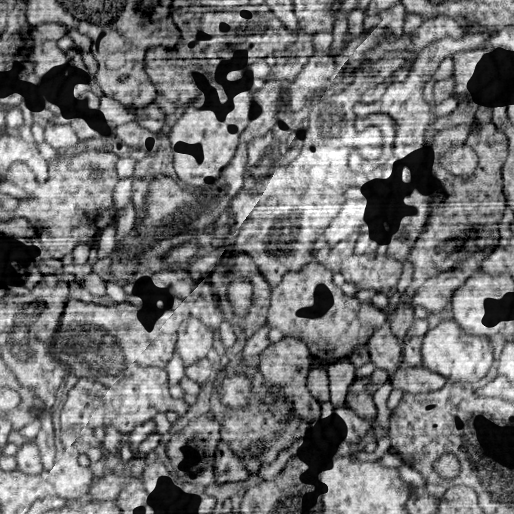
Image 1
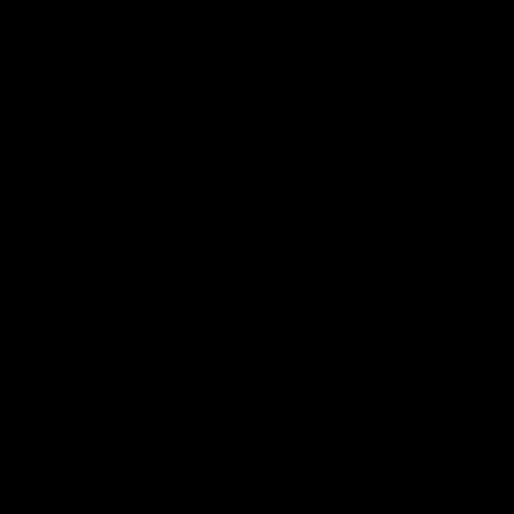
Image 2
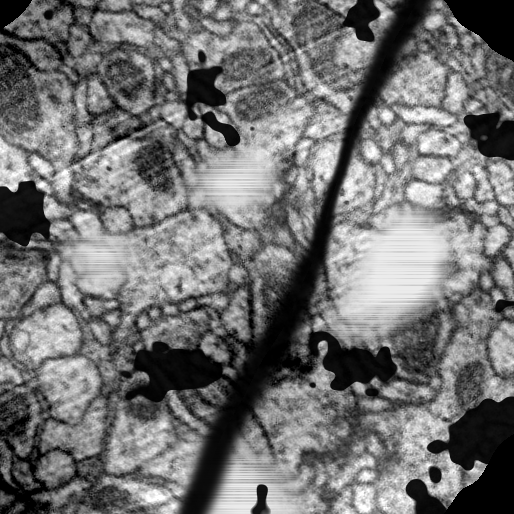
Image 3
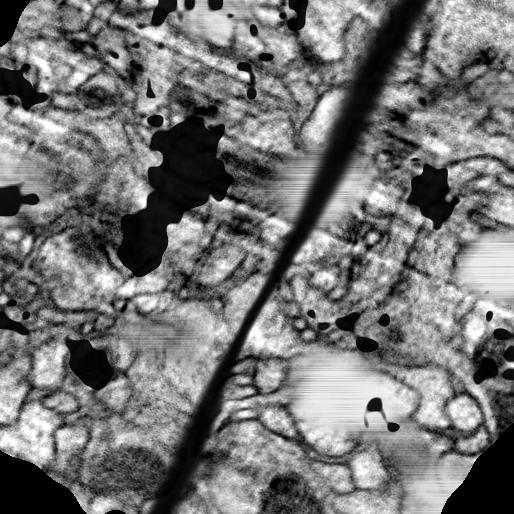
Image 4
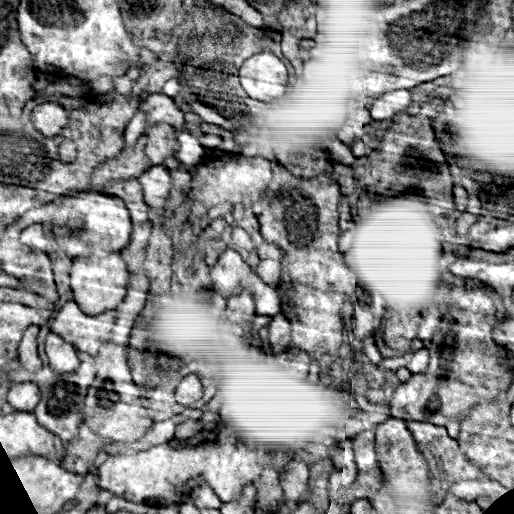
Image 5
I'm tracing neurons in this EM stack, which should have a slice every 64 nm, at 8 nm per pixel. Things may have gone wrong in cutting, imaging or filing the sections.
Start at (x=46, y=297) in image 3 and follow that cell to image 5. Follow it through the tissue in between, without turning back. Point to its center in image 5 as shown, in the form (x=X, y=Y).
(x=128, y=163)

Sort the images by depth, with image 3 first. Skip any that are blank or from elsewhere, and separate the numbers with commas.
3, 4, 1, 5

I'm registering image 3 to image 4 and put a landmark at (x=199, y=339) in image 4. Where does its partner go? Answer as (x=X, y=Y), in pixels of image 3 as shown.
(x=156, y=186)

